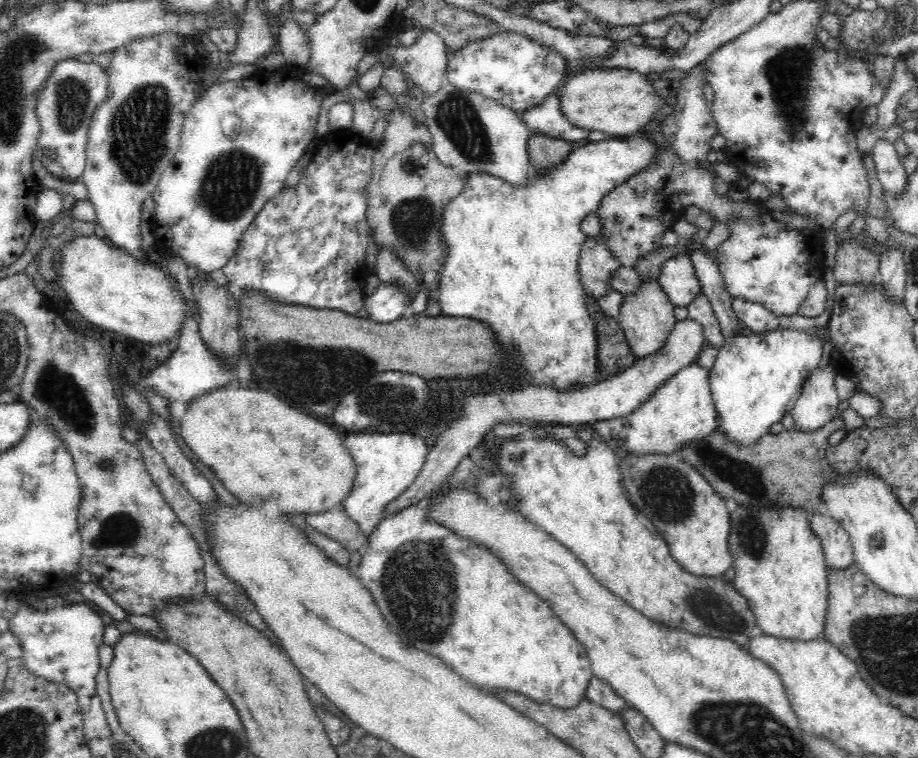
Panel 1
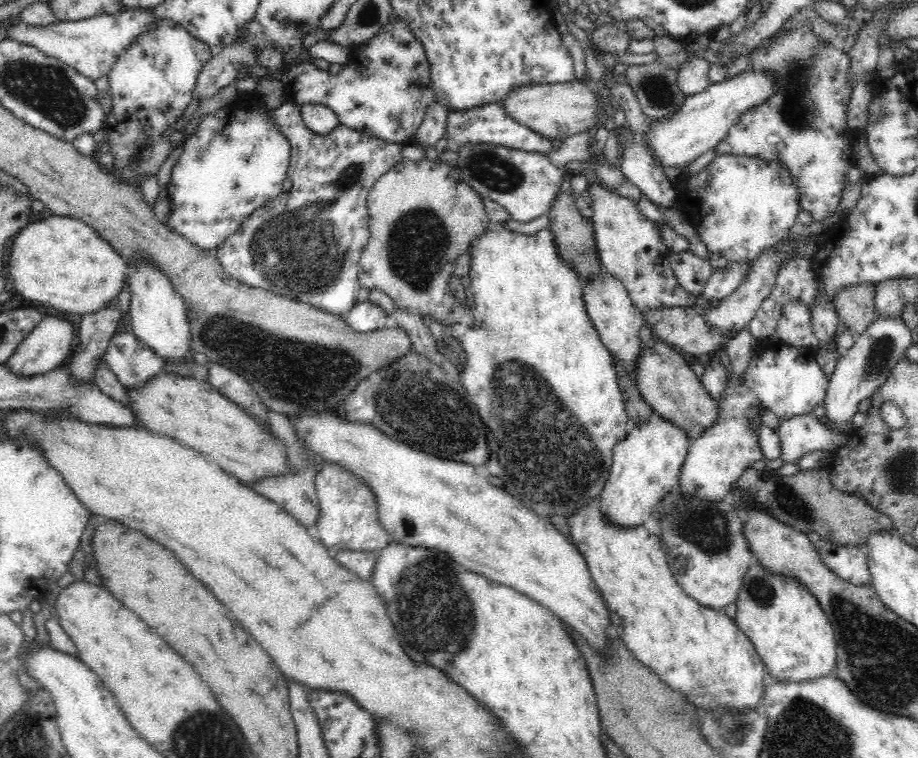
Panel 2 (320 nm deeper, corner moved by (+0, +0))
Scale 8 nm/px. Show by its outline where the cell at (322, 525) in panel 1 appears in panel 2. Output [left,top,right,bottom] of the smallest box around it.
[243,467,319,531]

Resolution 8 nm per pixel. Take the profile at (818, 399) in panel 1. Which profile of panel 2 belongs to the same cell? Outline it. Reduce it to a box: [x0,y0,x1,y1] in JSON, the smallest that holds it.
[774,413,850,465]

